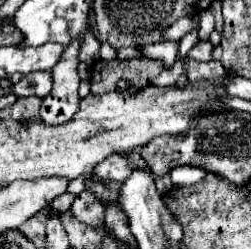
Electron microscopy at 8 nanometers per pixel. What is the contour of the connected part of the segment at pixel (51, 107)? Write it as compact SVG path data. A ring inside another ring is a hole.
M77 37L73 43L67 45L63 57L51 69L53 89L43 99L43 105L41 105L41 119L47 121L49 125L61 125L69 121L79 109L79 95L77 95L79 49L81 49L81 39Z

